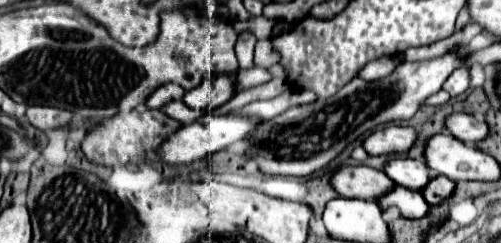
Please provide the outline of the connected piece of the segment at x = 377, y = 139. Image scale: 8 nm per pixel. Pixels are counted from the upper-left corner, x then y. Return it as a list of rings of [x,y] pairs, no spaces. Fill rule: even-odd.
[[[390,125],[386,129],[374,131],[364,139],[364,149],[370,155],[388,155],[388,153],[408,153],[418,139],[418,131],[414,127],[396,127]]]

